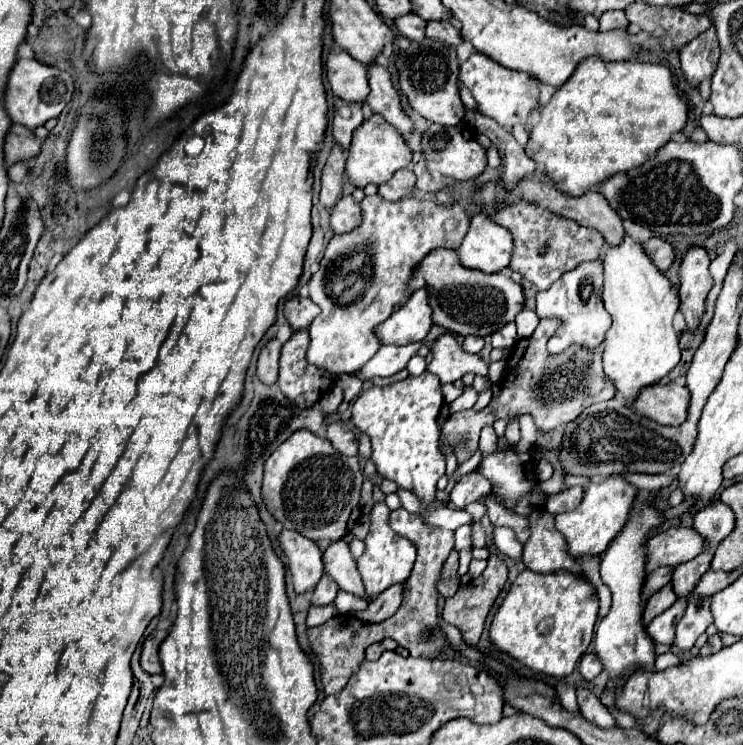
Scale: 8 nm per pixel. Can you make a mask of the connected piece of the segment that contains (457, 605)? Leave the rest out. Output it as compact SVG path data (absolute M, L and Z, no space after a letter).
M490 556L488 558L488 566L486 570L478 576L478 578L472 578L470 584L458 588L458 592L450 598L446 598L446 604L444 604L444 610L442 610L442 618L444 622L460 628L462 636L464 636L464 642L468 646L476 646L478 640L480 640L480 634L484 630L484 622L486 622L486 616L494 604L494 600L498 598L500 594L500 588L504 588L506 584L506 578L508 578L508 568L504 564L504 560L500 556Z

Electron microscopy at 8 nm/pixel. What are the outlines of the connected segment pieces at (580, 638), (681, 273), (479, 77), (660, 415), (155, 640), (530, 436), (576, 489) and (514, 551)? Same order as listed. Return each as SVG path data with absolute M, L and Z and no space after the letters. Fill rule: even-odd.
M522 570L518 578L512 582L502 606L498 608L492 626L490 626L490 642L506 652L508 656L520 660L526 668L546 674L552 678L566 678L576 668L582 654L588 650L592 640L594 622L598 616L598 596L592 584L586 578L572 576L570 572L554 572L554 574L538 574L532 570Z
M690 246L682 256L682 264L678 270L678 294L680 312L686 318L688 330L696 330L700 326L700 316L706 310L706 296L712 288L712 274L708 272L708 264L708 252L702 246Z
M474 52L470 58L460 66L460 82L468 86L472 92L478 112L484 116L494 118L502 128L512 130L516 124L526 126L528 116L538 108L538 94L540 94L540 80L526 72L516 72L510 68L504 68L496 64L494 60L488 60L488 56Z
M680 382L646 386L632 402L636 414L664 426L682 424L686 416L686 406L688 406L688 390Z
M154 630L142 646L142 654L140 654L140 666L144 672L148 674L160 674L162 672L162 664L158 658L158 646L160 642L166 638L166 630Z
M522 416L520 420L520 442L518 444L512 444L512 450L514 452L530 452L532 446L536 444L536 438L538 438L538 430L534 426L534 420L530 416Z
M572 486L572 488L566 488L554 496L548 498L546 502L546 510L550 514L562 514L562 512L572 512L578 508L578 504L582 502L582 494L584 494L584 488L582 486Z
M494 526L494 544L500 550L500 554L520 560L522 558L522 544L516 538L516 532L510 526Z

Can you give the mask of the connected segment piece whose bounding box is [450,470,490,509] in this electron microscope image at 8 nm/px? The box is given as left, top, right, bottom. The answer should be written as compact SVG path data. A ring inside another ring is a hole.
M478 470L462 476L450 494L452 504L458 509L464 509L466 504L477 501L488 492L488 482L490 480L486 480Z

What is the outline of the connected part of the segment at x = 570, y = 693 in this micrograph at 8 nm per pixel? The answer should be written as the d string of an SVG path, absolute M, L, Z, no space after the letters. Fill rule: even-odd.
M558 684L556 686L558 688L558 694L562 696L562 706L568 710L568 712L580 712L578 710L578 702L576 702L576 688L572 688L572 686L568 686L568 684Z

